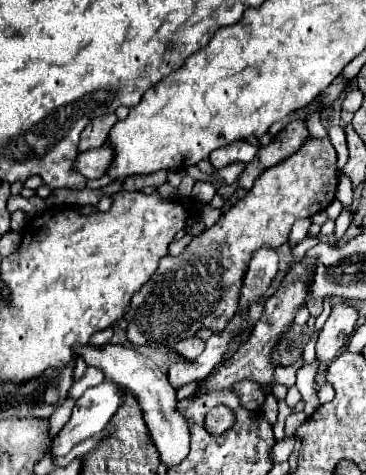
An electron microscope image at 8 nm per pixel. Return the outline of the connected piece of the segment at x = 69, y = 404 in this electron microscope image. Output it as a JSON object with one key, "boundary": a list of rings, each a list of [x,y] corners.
{"boundary":[[[66,399],[62,405],[56,407],[56,413],[50,417],[50,434],[56,435],[66,424],[72,415],[72,407],[74,407],[74,399]]]}

